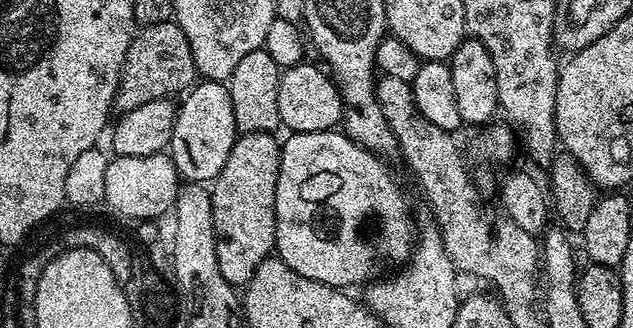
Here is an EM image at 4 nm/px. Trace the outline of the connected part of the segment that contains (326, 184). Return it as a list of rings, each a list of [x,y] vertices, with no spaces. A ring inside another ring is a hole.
[[[337,128],[290,133],[288,137],[281,142],[279,180],[275,184],[276,257],[285,261],[287,268],[295,268],[299,276],[338,288],[353,288],[349,286],[374,277],[382,260],[406,261],[413,247],[411,216],[398,184],[381,163],[384,161]]]

